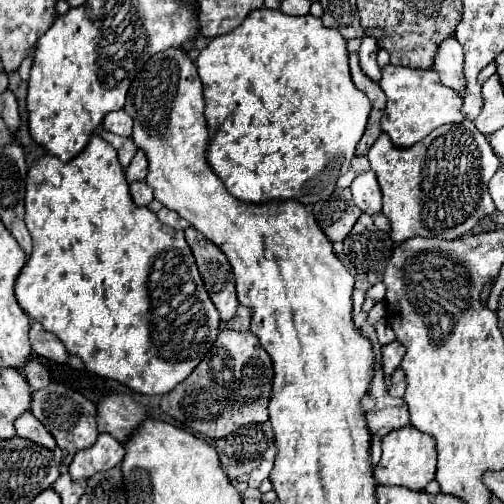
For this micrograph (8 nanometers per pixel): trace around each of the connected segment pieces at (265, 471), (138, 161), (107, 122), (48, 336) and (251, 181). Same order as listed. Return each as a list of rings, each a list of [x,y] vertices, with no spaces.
[[[263,460],[263,462],[251,472],[251,476],[249,476],[249,488],[259,488],[259,484],[261,484],[265,478],[269,478],[271,468],[273,468],[273,462],[271,462],[271,460]]]
[[[137,150],[137,154],[133,156],[131,164],[125,170],[125,176],[127,176],[127,182],[135,182],[147,176],[147,158],[143,150]]]
[[[117,110],[117,112],[111,112],[111,114],[105,116],[103,128],[113,132],[113,134],[119,134],[119,136],[131,136],[133,118],[125,110]]]
[[[37,322],[31,324],[29,338],[31,338],[31,346],[33,346],[35,354],[39,354],[51,362],[57,362],[57,364],[67,364],[69,352],[61,344],[61,340],[55,334],[47,332],[41,324],[37,324]]]
[[[259,8],[259,10],[253,10],[237,30],[233,30],[225,36],[213,38],[201,50],[195,64],[197,64],[199,78],[203,82],[205,118],[207,118],[207,126],[209,126],[209,152],[207,152],[207,158],[209,158],[211,168],[225,182],[229,194],[233,194],[235,198],[239,198],[243,202],[251,202],[251,204],[295,198],[305,206],[315,204],[319,200],[325,200],[333,194],[337,180],[351,168],[351,158],[355,154],[357,142],[361,140],[361,136],[365,132],[367,118],[369,118],[369,108],[371,108],[369,98],[365,98],[365,94],[361,94],[355,88],[353,80],[351,80],[349,64],[347,64],[347,48],[345,46],[347,46],[347,40],[337,30],[323,26],[321,18],[315,18],[311,14],[307,14],[307,16],[287,16],[281,10]]]

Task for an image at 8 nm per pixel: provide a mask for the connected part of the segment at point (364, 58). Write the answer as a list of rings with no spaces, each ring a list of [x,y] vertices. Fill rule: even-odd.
[[[365,36],[361,50],[359,50],[359,66],[365,72],[365,76],[369,76],[373,82],[381,80],[381,68],[377,66],[377,40]]]

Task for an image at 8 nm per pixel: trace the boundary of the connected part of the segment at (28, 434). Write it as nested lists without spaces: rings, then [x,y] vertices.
[[[25,412],[25,414],[21,414],[21,418],[15,420],[15,430],[17,430],[17,436],[21,436],[21,438],[27,438],[35,444],[41,444],[49,450],[55,448],[53,436],[45,430],[45,426],[41,426],[41,422],[31,412]]]

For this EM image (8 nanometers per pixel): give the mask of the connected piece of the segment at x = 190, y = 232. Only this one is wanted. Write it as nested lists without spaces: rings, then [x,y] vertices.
[[[193,226],[185,228],[185,238],[193,250],[199,274],[205,282],[205,288],[215,308],[221,314],[221,320],[223,322],[231,320],[235,316],[239,302],[237,302],[233,272],[231,272],[231,264],[227,262],[227,256],[211,240],[203,238],[203,234],[197,232]]]

